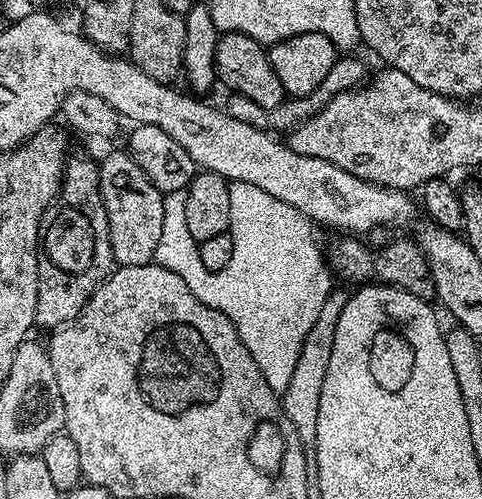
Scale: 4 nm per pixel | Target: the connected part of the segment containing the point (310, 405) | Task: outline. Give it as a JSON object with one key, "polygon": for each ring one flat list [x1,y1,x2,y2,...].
{"polygon":[[335,289,328,295,327,301,323,303,322,312,311,327,311,333,304,339,303,349,300,351,299,359,296,361,294,376,287,385,287,389,281,393,282,407,295,425,299,433,300,441,305,447,305,460,310,476,315,477,318,473,318,453,315,447,316,422,319,415,320,394,323,391,323,378,326,377,327,364,330,360,331,345,334,343,335,325,338,323,339,315,348,299,346,292]]}

